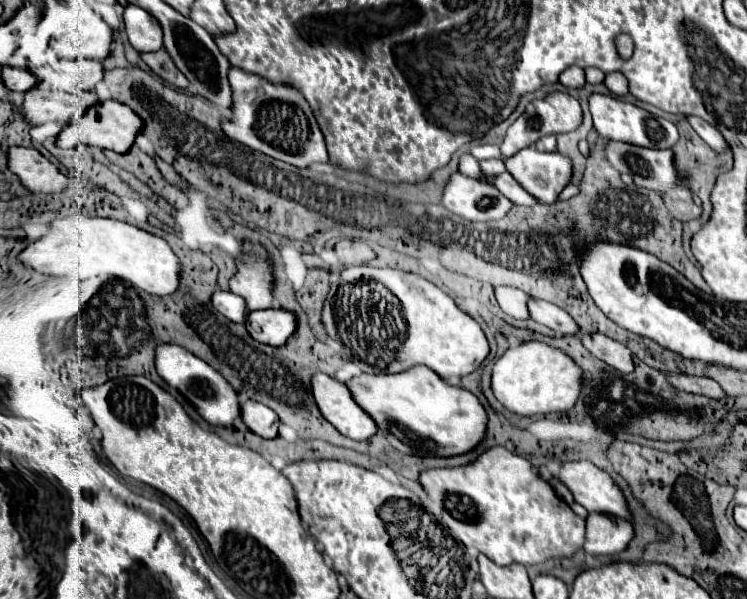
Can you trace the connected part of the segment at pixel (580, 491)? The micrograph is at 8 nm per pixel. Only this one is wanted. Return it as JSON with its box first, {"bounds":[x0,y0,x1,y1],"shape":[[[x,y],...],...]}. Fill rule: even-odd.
{"bounds":[557,462,629,518],"shape":[[[563,462],[557,478],[569,488],[573,500],[583,508],[601,510],[605,514],[621,514],[621,518],[629,518],[627,504],[617,484],[609,478],[607,472],[599,470],[591,462]]]}

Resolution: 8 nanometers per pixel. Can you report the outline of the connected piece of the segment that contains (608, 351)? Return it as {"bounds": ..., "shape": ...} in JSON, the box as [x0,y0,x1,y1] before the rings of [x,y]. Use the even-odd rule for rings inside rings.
{"bounds":[581,334,633,374],"shape":[[[583,334],[581,342],[593,356],[597,356],[599,360],[607,362],[609,366],[617,368],[619,372],[623,372],[623,374],[633,372],[633,360],[631,360],[629,348],[625,348],[621,342],[611,340],[603,334]]]}

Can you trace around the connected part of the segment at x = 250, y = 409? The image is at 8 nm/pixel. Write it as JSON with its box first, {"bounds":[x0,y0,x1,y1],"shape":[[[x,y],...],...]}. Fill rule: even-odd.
{"bounds":[241,400,277,438],"shape":[[[247,400],[243,402],[241,406],[241,420],[245,422],[245,426],[261,436],[261,438],[275,438],[277,436],[277,414],[273,414],[269,410],[269,406],[261,404],[261,402],[253,402],[253,400]]]}

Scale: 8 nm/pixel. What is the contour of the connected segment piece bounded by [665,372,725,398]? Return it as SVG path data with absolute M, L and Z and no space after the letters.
M665 374L667 382L675 386L677 390L691 392L691 394L703 394L709 398L723 398L725 392L719 388L719 384L707 376L687 376L687 374Z

